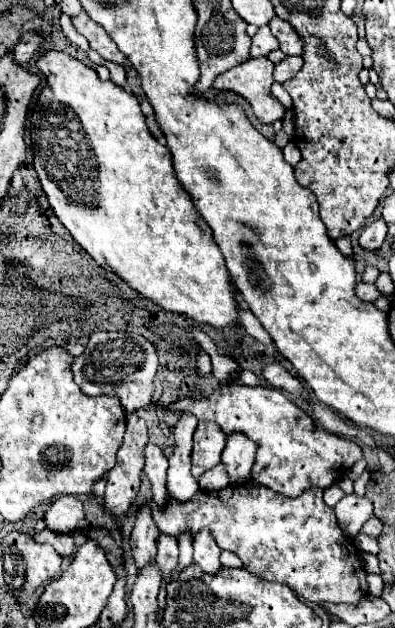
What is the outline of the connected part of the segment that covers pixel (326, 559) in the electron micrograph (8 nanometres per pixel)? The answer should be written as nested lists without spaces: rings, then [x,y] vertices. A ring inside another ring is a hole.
[[[242,484],[242,486],[228,486],[220,492],[204,492],[198,490],[198,496],[192,498],[184,508],[176,508],[176,504],[166,506],[164,510],[153,510],[152,518],[160,532],[168,532],[170,536],[178,536],[182,530],[190,528],[192,532],[198,532],[200,528],[208,526],[222,550],[230,550],[238,554],[238,558],[244,562],[244,568],[252,574],[260,574],[264,580],[282,582],[288,584],[298,596],[302,596],[306,602],[320,604],[320,602],[346,602],[346,604],[358,604],[368,594],[366,584],[366,570],[362,560],[358,558],[358,550],[354,548],[352,540],[344,538],[346,534],[338,526],[338,520],[334,516],[334,510],[324,504],[322,490],[310,488],[298,498],[286,498],[276,492],[272,492],[266,486],[258,484]]]

